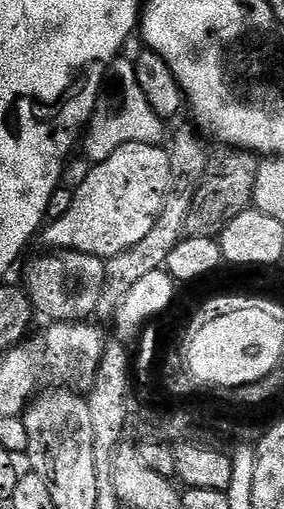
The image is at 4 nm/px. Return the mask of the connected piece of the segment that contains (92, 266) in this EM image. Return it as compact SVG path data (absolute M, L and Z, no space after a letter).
M46 251L46 256L37 256L25 268L23 287L29 294L34 309L46 316L49 322L85 322L96 313L99 298L105 285L105 260L86 252Z

